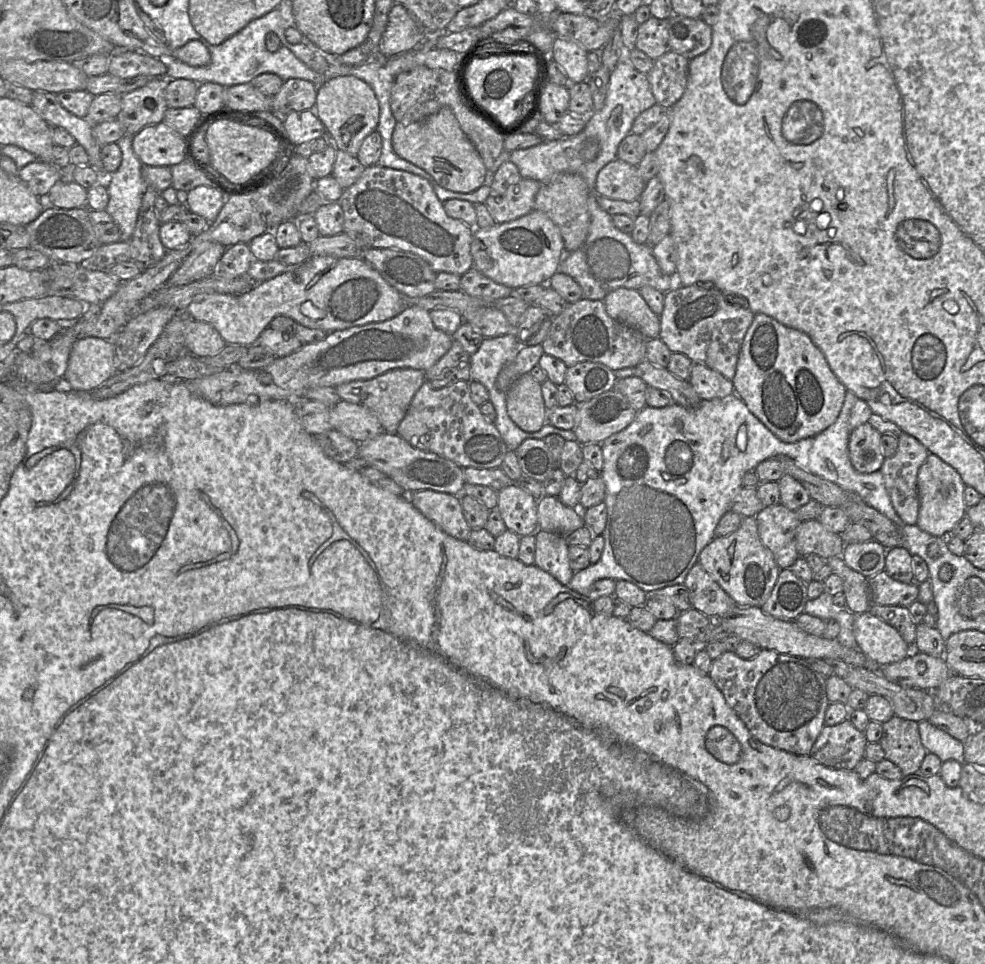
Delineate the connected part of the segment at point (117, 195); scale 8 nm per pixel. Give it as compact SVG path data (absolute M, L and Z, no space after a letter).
M125 135L119 139L116 144L121 150L122 160L117 171L104 177L109 195L109 202L106 207L106 211L120 229L121 242L128 242L135 230L142 197L147 189L147 185L142 176L143 164L135 155L132 148L132 136Z

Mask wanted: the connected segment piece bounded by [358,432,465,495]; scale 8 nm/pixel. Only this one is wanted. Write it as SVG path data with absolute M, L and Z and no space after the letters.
M383 432L378 436L360 442L358 456L400 485L407 493L419 490L433 490L437 492L460 495L465 484L461 466L435 453L420 450L411 446L397 433Z

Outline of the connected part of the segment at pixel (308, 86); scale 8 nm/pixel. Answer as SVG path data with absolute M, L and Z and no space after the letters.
M291 78L284 81L279 92L272 96L273 112L284 116L289 112L311 110L316 102L318 85L305 79Z

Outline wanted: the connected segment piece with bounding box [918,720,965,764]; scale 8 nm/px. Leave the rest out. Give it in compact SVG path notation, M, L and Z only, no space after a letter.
M928 720L918 722L921 742L929 753L936 754L942 762L955 760L965 763L964 743L953 738Z

